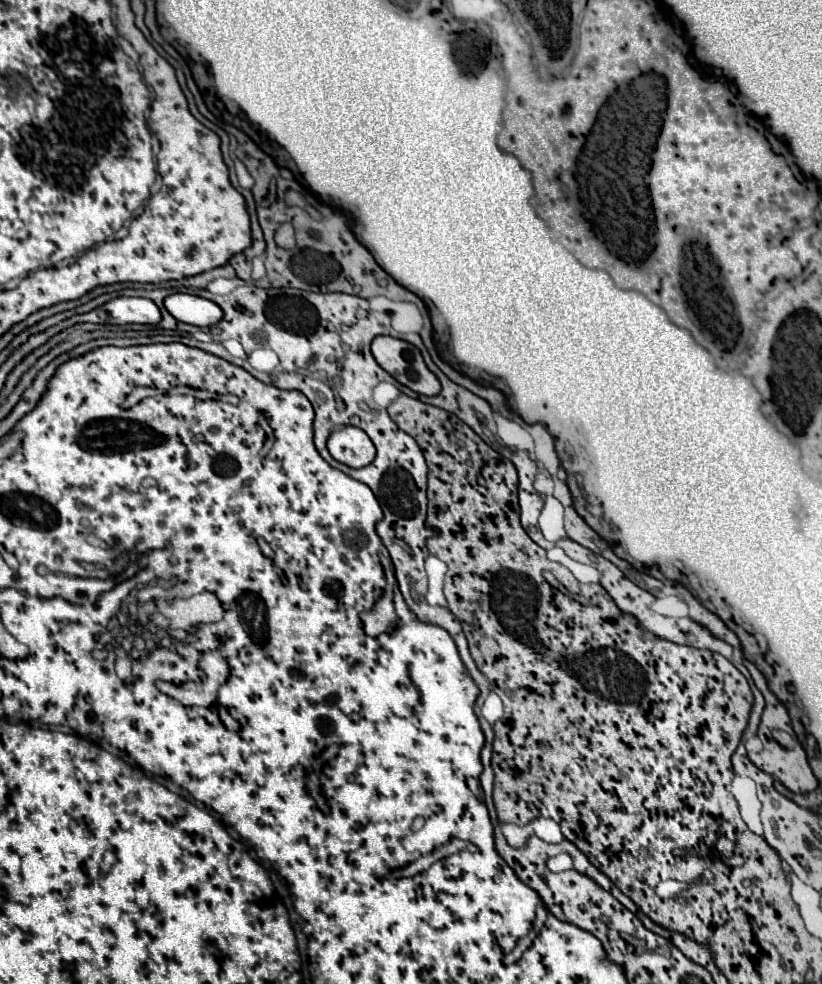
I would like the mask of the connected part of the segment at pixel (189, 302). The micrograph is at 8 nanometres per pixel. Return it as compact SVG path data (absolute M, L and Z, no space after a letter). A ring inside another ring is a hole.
M174 293L164 299L164 305L178 321L198 327L212 327L224 315L224 311L214 301L188 293Z

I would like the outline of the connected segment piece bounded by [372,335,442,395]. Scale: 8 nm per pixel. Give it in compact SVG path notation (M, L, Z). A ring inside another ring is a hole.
M378 335L372 341L372 353L394 379L412 391L422 395L440 393L442 385L438 377L426 367L422 353L412 343L390 335Z

